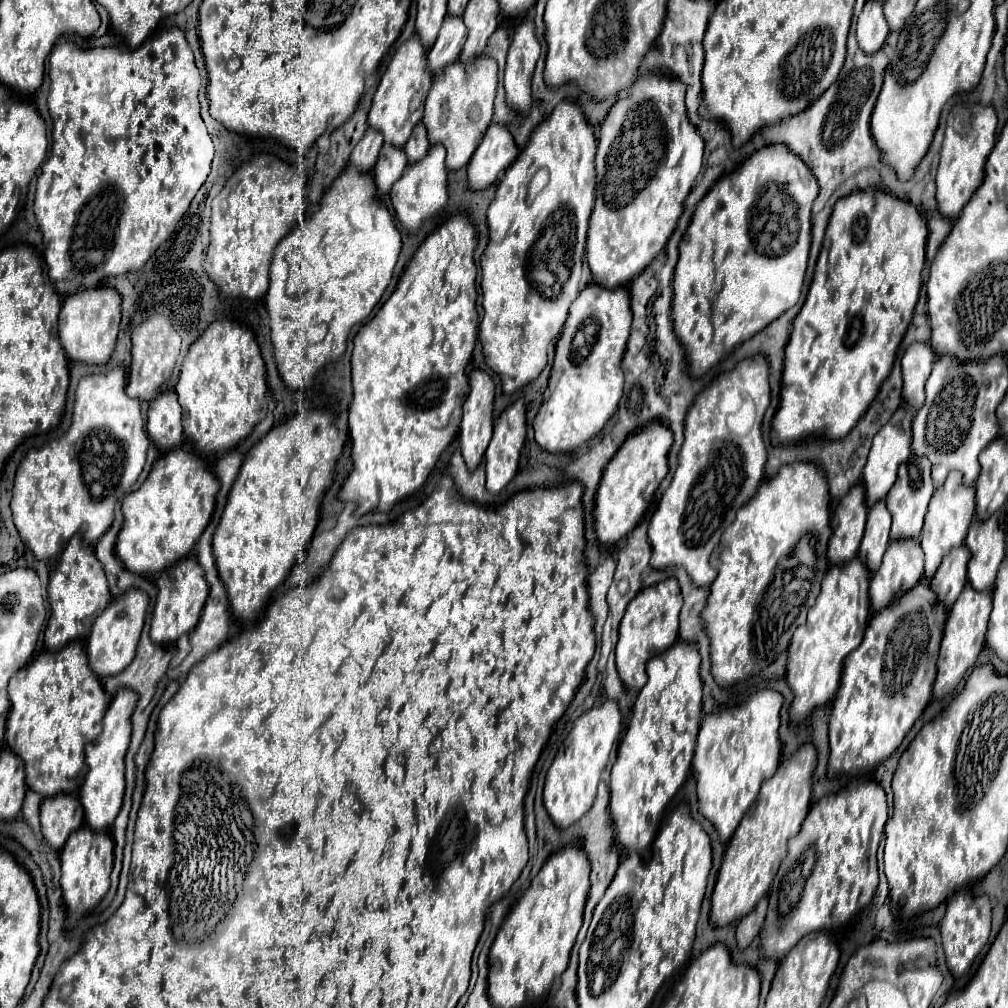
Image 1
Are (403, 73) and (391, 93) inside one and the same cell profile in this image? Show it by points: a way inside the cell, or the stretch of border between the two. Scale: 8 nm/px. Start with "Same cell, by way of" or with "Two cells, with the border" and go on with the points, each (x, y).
Same cell, by way of (403, 86)

